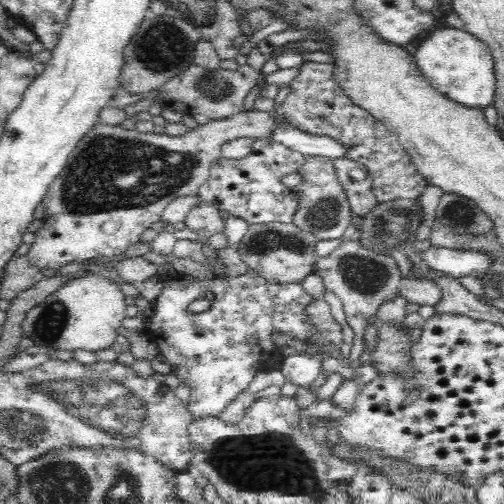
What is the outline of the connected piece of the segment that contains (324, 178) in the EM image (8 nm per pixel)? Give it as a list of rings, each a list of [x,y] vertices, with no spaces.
[[[322,156],[306,158],[307,164],[304,164],[304,167],[298,172],[304,182],[293,189],[298,191],[300,196],[300,205],[294,216],[293,224],[300,230],[312,233],[318,241],[339,239],[351,225],[352,210],[342,185],[336,179],[334,161]]]

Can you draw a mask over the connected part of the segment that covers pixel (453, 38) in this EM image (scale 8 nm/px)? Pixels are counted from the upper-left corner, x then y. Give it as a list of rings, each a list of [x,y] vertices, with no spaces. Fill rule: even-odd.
[[[451,27],[436,28],[420,42],[412,59],[429,86],[441,98],[474,110],[482,110],[493,104],[495,95],[493,56],[487,45],[469,32]]]

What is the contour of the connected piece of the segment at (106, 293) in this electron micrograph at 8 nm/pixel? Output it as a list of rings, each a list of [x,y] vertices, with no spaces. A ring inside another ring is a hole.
[[[89,275],[66,284],[66,287],[54,292],[46,300],[31,308],[24,315],[24,320],[21,320],[21,335],[32,340],[34,346],[38,346],[41,351],[44,348],[54,348],[54,350],[66,350],[66,352],[78,352],[78,350],[100,352],[108,348],[117,348],[118,328],[126,317],[125,297],[119,286],[110,284],[103,276]]]

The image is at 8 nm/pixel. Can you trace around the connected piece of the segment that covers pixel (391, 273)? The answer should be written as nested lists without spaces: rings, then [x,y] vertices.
[[[354,237],[342,242],[327,256],[319,257],[316,261],[316,275],[323,281],[327,291],[336,294],[342,301],[346,322],[355,332],[348,357],[356,365],[364,347],[364,328],[370,324],[370,318],[376,316],[384,302],[390,302],[398,296],[403,280],[402,272],[390,254],[368,249]]]

